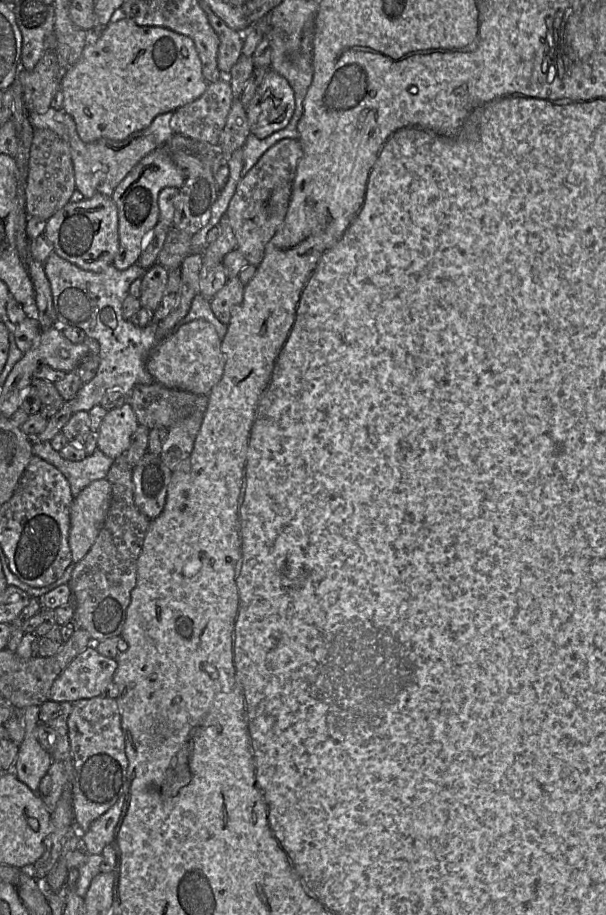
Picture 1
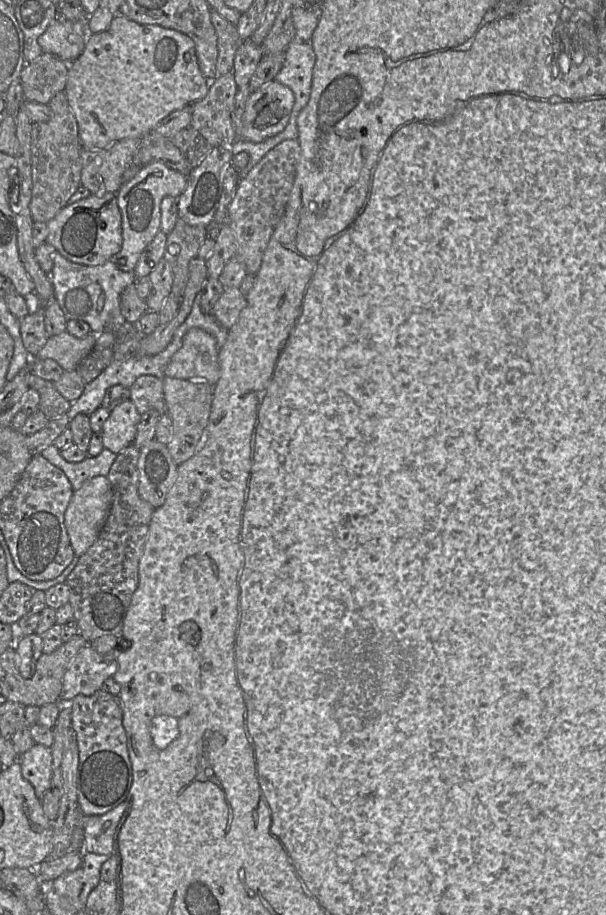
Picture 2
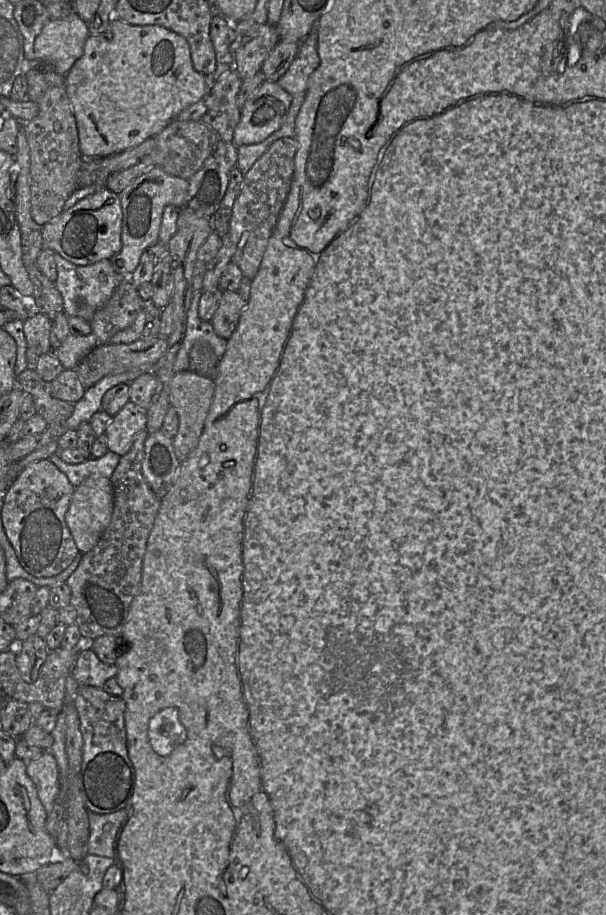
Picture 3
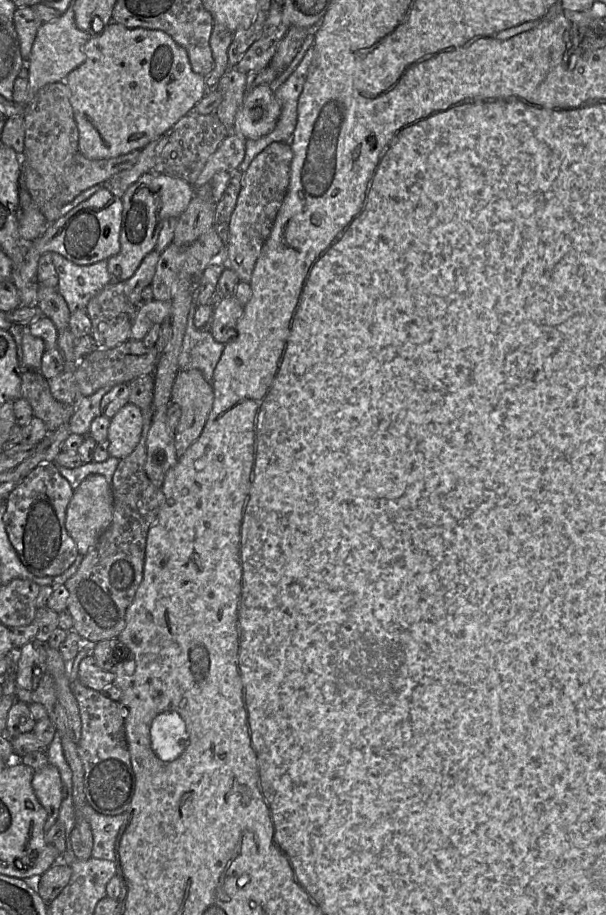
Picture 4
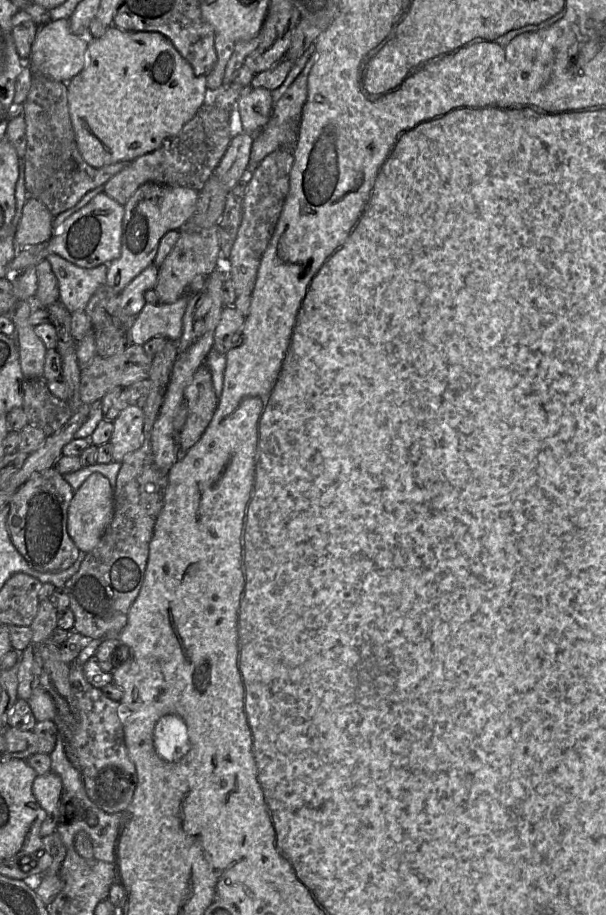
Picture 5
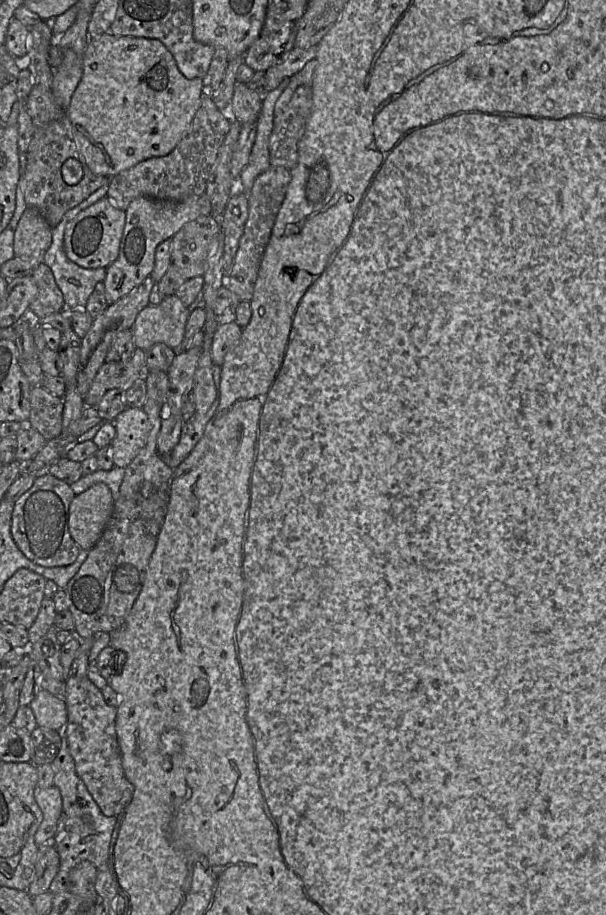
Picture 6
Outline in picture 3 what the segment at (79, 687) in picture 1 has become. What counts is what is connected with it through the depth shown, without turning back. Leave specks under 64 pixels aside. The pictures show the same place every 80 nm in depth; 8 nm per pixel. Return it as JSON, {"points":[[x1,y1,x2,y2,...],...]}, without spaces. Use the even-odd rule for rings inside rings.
{"points":[[83,642,71,670,71,675,80,686,103,688,106,681,116,678,117,674,116,664,105,664,91,649,91,643]]}

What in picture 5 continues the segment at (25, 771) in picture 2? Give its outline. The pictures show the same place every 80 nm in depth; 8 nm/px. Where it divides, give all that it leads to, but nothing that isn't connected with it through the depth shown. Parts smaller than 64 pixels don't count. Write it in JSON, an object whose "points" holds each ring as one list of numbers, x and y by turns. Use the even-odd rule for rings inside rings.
{"points":[[53,771,38,775,34,779,32,793,37,803,46,812,46,818,40,828,41,837,45,837,56,832,59,821,62,794,61,778]]}

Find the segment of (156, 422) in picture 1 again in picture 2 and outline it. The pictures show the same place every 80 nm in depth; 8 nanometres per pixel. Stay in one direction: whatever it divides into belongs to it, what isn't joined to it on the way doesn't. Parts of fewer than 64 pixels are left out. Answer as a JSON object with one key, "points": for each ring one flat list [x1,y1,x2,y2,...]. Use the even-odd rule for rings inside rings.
{"points":[[150,375,140,376,129,391,129,400,141,416,149,410,156,410,162,415,166,413,163,380]]}

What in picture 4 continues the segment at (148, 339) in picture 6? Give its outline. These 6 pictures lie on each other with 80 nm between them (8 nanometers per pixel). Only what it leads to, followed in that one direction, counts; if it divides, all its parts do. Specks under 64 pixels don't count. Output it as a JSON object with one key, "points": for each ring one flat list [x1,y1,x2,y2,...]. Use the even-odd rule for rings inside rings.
{"points":[[153,300,142,302,137,309,136,318,130,332,130,339,142,341,153,325,161,325,164,321,170,319,171,301]]}

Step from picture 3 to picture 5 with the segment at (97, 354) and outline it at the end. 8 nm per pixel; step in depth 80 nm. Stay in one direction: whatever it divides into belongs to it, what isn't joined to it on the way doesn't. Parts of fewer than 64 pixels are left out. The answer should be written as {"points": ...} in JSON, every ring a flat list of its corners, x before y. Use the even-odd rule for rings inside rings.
{"points":[[134,343,114,356,96,355,80,371,81,402,92,405,101,401,114,387,128,388,136,382,148,379,152,361,143,346]]}

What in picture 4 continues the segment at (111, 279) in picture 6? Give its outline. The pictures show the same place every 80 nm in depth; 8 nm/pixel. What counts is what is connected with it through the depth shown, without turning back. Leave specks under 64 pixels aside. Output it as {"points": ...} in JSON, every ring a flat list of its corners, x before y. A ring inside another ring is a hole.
{"points":[[155,172,142,175,128,188,122,197,121,250,108,259,111,282,126,282,134,275,145,256,156,249,164,221,179,218,194,197,193,186,188,182]]}

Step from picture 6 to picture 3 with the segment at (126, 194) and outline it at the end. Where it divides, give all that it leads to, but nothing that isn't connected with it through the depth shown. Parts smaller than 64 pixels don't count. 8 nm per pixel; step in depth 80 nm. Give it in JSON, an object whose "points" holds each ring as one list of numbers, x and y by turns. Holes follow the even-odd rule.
{"points":[[174,120,153,138,155,139,155,147,152,152,147,155,141,163,126,170,111,174,107,179,105,188,119,195,133,180,154,167,160,167,168,174,189,180,202,168,205,161,216,150,217,144,221,140,218,133,210,125,201,120]]}

